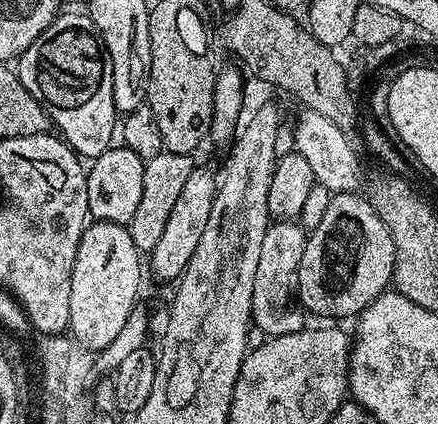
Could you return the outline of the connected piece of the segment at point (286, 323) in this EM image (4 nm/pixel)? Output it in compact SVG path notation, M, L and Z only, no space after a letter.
M293 221L271 223L262 238L257 273L254 274L251 314L253 325L260 327L267 337L300 332L305 327L305 313L296 305L296 284L306 240L302 226Z

